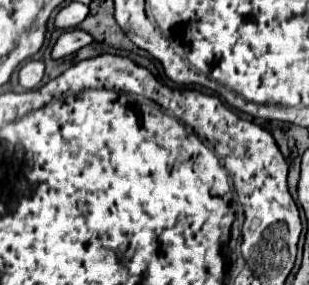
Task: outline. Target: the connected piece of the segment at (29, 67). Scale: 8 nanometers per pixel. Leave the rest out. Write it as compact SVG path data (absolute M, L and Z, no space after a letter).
M29 61L29 63L25 63L21 67L21 71L19 71L19 83L21 83L21 87L25 87L25 89L37 87L41 83L41 79L43 79L43 71L45 71L45 65L41 61Z

